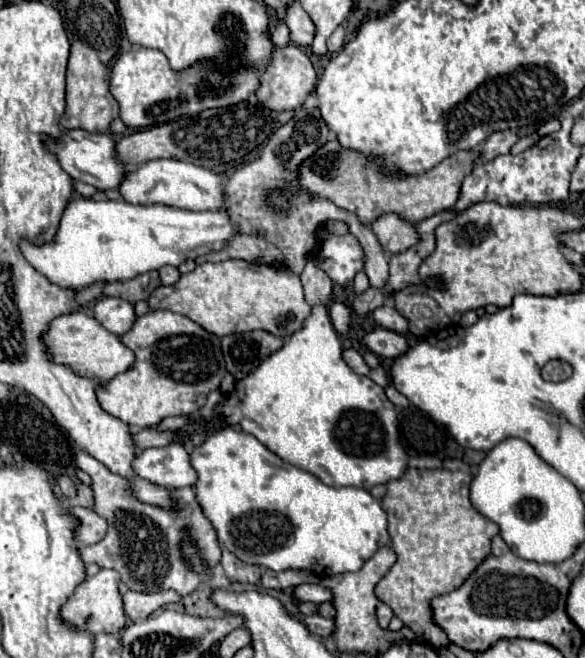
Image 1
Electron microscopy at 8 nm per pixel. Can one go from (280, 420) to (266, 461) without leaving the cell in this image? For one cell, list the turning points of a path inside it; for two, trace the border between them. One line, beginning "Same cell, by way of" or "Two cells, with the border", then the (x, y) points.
Two cells, with the border (236, 428), (255, 436), (268, 450), (277, 454), (284, 462), (305, 470)

